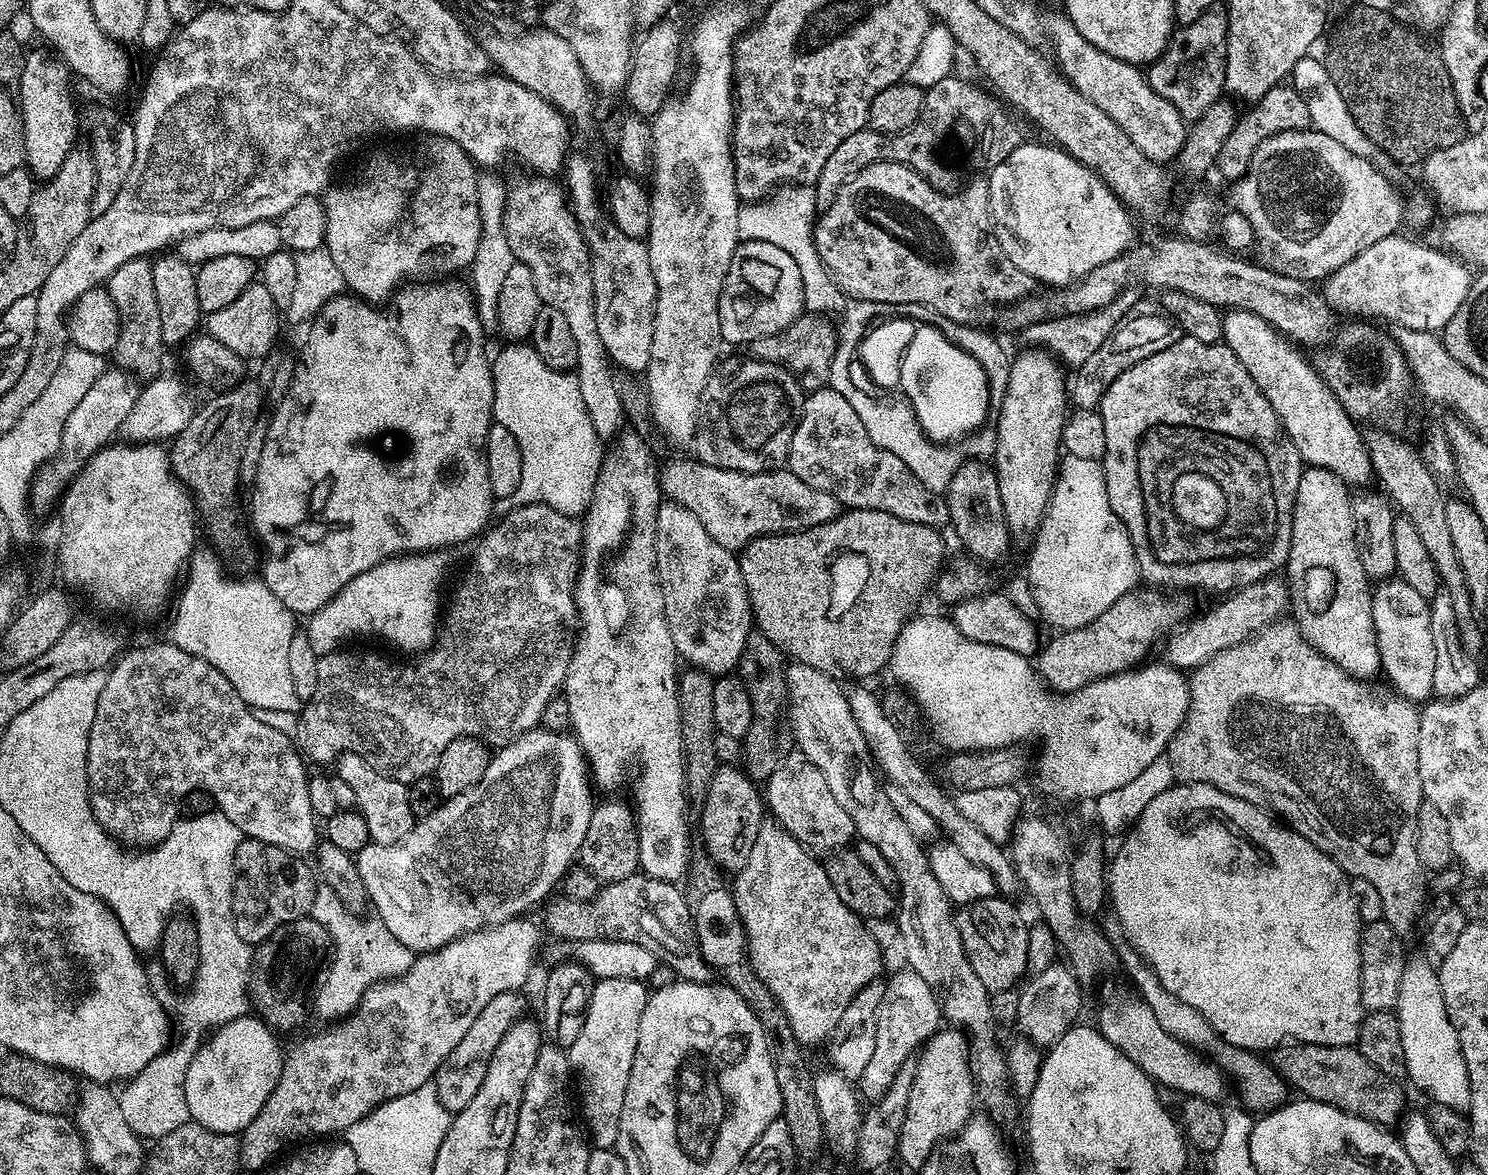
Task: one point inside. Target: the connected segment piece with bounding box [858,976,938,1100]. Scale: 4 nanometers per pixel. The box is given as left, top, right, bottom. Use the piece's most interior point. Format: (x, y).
(899, 1023)

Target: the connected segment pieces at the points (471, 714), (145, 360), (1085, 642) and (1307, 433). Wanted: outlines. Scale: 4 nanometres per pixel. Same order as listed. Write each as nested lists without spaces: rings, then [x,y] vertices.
[[[521,504],[513,507],[513,509],[513,512],[506,513],[496,525],[493,523],[475,541],[475,544],[477,544],[476,549],[472,552],[472,561],[469,562],[468,569],[465,570],[464,577],[460,580],[460,585],[453,590],[452,601],[449,602],[448,609],[445,612],[443,609],[442,623],[439,625],[438,635],[432,647],[417,659],[420,660],[417,664],[412,661],[415,660],[412,658],[387,660],[386,657],[379,656],[376,652],[364,652],[360,657],[356,657],[352,652],[344,652],[348,650],[327,652],[324,656],[315,657],[314,679],[310,684],[312,697],[309,698],[308,705],[300,712],[301,745],[299,744],[299,747],[309,761],[312,759],[324,764],[328,760],[329,763],[335,761],[337,755],[341,752],[352,752],[359,756],[369,768],[381,772],[388,779],[402,782],[405,786],[411,786],[417,780],[423,780],[429,775],[436,756],[442,750],[446,750],[446,746],[450,746],[450,742],[454,742],[458,738],[463,736],[484,738],[488,731],[492,731],[496,736],[504,736],[509,732],[509,737],[515,738],[535,729],[541,723],[546,695],[544,696],[543,686],[536,680],[553,680],[556,686],[563,685],[564,670],[568,666],[568,656],[566,655],[566,648],[564,652],[563,644],[563,640],[568,636],[563,624],[564,599],[567,596],[569,599],[570,585],[578,574],[578,553],[582,548],[582,528],[579,523],[575,524],[577,521],[573,517],[563,516],[561,512],[555,512],[553,508],[548,508],[545,504]]]
[[[144,258],[122,262],[122,266],[118,266],[118,270],[114,270],[114,274],[106,281],[106,287],[118,310],[118,318],[120,319],[120,337],[114,353],[115,367],[144,382],[161,375],[160,363],[164,360],[166,345],[162,338],[162,318],[158,318],[158,294],[154,294],[154,274],[151,263]]]
[[[1133,590],[1118,598],[1110,610],[1098,614],[1098,618],[1086,626],[1069,632],[1057,631],[1053,635],[1056,637],[1045,648],[1043,645],[1034,657],[1036,676],[1051,691],[1063,694],[1073,692],[1092,680],[1114,676],[1139,665],[1145,659],[1143,656],[1147,654],[1148,647],[1177,623],[1174,601],[1164,601],[1159,591],[1144,591],[1148,592]]]
[[[1244,308],[1225,311],[1220,321],[1220,331],[1223,343],[1227,344],[1228,349],[1238,358],[1238,362],[1242,362],[1242,366],[1250,374],[1260,393],[1270,402],[1274,414],[1280,419],[1280,427],[1284,429],[1285,437],[1296,449],[1301,461],[1314,468],[1325,468],[1349,486],[1367,485],[1364,483],[1373,479],[1372,463],[1364,449],[1361,433],[1359,431],[1356,433],[1357,425],[1336,401],[1336,396],[1325,386],[1324,381],[1317,376],[1313,365],[1309,361],[1307,364],[1295,352],[1297,349],[1276,329],[1271,328],[1262,318],[1258,318],[1258,314],[1247,312]]]

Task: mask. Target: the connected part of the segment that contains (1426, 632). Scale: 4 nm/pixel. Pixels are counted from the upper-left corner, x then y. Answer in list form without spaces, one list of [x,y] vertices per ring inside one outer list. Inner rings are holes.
[[[1389,578],[1379,581],[1371,589],[1372,626],[1376,635],[1376,646],[1380,655],[1380,666],[1383,675],[1388,675],[1390,683],[1396,687],[1395,695],[1409,702],[1424,702],[1433,695],[1434,646],[1430,638],[1430,624],[1428,622],[1429,601],[1403,578]]]

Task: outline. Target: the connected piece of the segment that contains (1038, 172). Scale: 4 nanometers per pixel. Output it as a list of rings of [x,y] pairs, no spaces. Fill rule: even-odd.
[[[1022,143],[987,173],[988,215],[1010,262],[1041,285],[1052,284],[1048,286],[1057,289],[1075,285],[1077,280],[1090,274],[1090,270],[1098,270],[1098,266],[1129,251],[1133,243],[1133,217],[1100,176],[1085,164],[1079,164],[1063,148],[1048,144]]]

